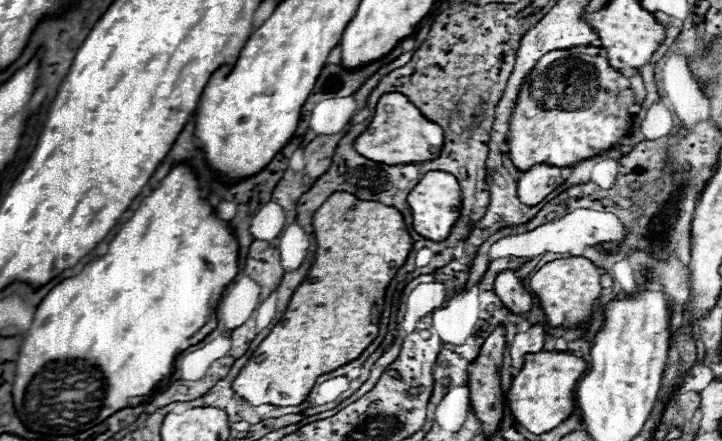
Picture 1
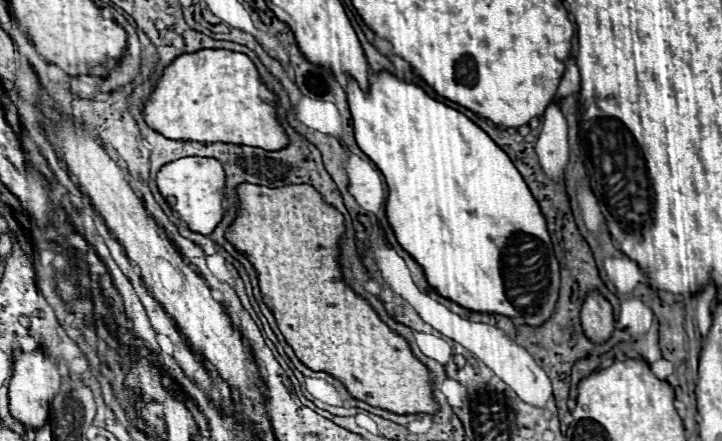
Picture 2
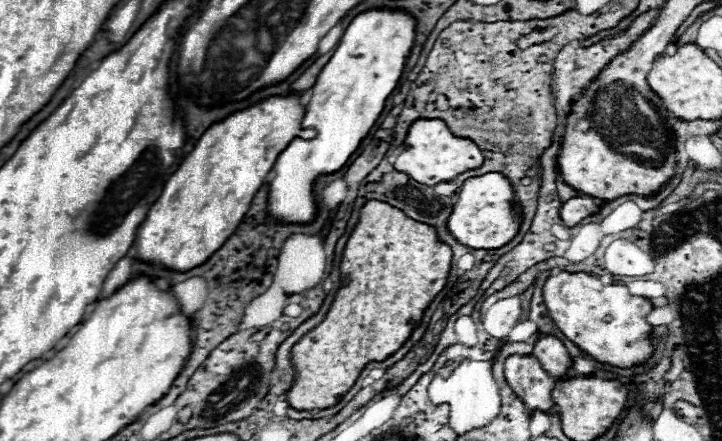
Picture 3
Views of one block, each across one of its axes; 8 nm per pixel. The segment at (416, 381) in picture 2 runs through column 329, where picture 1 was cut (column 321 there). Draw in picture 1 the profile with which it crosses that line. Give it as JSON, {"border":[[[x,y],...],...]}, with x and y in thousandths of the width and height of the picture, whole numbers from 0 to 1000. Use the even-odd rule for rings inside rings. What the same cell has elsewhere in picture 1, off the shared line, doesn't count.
{"border":[[[482,435],[457,440],[435,481],[432,517],[438,535],[438,576],[432,608],[424,621],[424,635],[429,644],[416,644],[407,658],[391,726],[360,776],[343,825],[321,866],[321,884],[352,921],[410,921],[421,912],[443,848],[460,844],[468,830],[496,812],[501,794],[524,762],[524,739],[515,735],[512,721],[518,676],[535,658],[537,626],[543,630],[548,621],[548,612],[562,594],[571,562],[571,540],[565,535],[560,494],[548,472],[532,467],[518,454],[496,454],[490,440]]]}

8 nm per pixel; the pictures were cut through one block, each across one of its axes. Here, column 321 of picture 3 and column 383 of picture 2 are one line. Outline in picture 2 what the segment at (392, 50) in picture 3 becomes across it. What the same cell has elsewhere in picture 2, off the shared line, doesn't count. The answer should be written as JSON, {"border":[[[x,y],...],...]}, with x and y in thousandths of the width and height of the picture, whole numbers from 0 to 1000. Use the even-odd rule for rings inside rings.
{"border":[[[526,163],[518,172],[521,186],[512,186],[512,209],[504,213],[496,190],[485,177],[479,195],[482,213],[482,236],[490,272],[490,304],[496,317],[499,340],[524,376],[529,390],[535,417],[537,417],[537,454],[535,454],[535,494],[554,549],[554,558],[587,608],[593,644],[612,671],[623,676],[626,685],[634,685],[640,698],[648,698],[654,707],[673,707],[673,712],[695,712],[712,726],[715,735],[731,735],[731,739],[751,739],[756,726],[762,726],[770,689],[773,689],[773,662],[776,662],[776,603],[765,567],[765,544],[756,522],[756,499],[745,472],[745,458],[737,449],[729,413],[723,408],[720,390],[704,358],[704,349],[687,331],[687,322],[668,295],[662,290],[651,268],[637,259],[629,245],[620,245],[618,236],[601,227],[593,218],[582,195],[568,190],[562,181],[554,181],[537,163]]]}

